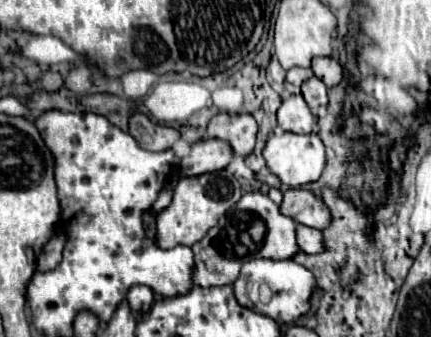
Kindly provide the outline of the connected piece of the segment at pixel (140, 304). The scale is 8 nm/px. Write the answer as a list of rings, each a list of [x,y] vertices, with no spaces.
[[[135,285],[127,293],[127,303],[133,313],[147,313],[153,305],[153,291],[145,285]]]

